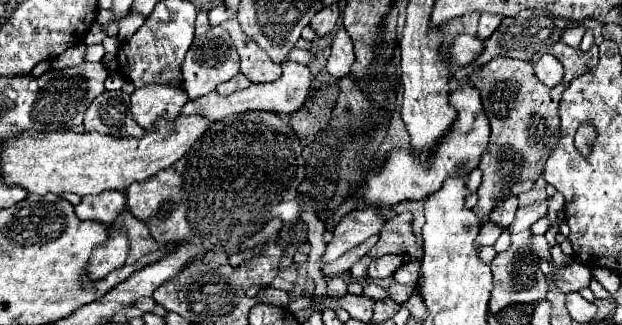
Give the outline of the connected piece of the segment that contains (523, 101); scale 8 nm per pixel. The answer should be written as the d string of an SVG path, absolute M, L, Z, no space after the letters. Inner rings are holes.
M558 42L550 46L548 52L556 56L564 66L564 78L554 88L544 86L534 76L534 62L514 60L506 56L494 58L470 76L470 84L480 90L482 106L492 128L490 146L486 148L486 154L482 154L478 166L482 170L482 184L478 188L478 204L474 206L474 212L478 214L480 224L490 220L490 214L498 200L512 194L512 186L530 186L532 190L534 182L544 170L550 148L558 140L558 102L562 92L574 78L578 78L578 74L586 74L586 70L592 70L592 66L598 66L598 46L582 52Z

